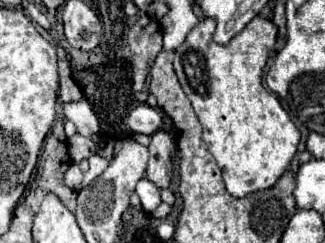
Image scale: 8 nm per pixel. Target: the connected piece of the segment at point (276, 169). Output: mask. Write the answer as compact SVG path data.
M256 16L226 46L216 44L212 40L214 30L216 30L216 20L202 18L196 24L196 28L186 36L186 42L176 50L174 70L182 84L184 94L190 98L192 108L198 114L198 120L204 128L202 140L222 170L226 190L236 198L244 198L250 192L272 188L276 184L276 180L280 178L280 174L284 174L284 170L288 168L290 160L296 154L300 132L296 124L290 120L290 116L284 112L284 108L280 106L280 101L274 96L274 92L262 86L262 72L268 62L268 54L276 44L276 34L278 34L274 22Z

